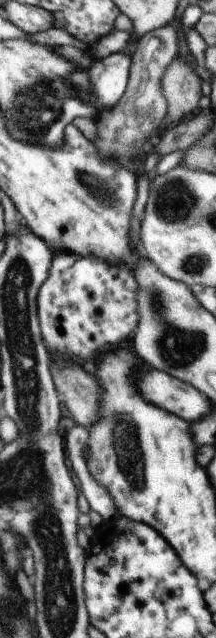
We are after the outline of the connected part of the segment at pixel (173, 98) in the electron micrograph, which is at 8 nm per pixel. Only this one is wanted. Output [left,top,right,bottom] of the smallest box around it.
[161,59,200,130]

